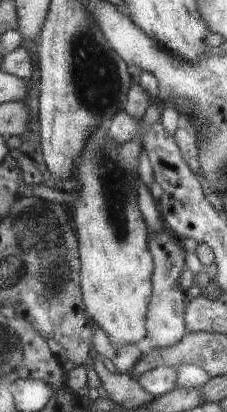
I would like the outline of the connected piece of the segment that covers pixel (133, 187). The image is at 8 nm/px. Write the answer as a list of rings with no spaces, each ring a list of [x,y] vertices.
[[[108,124],[94,128],[86,140],[86,150],[80,159],[76,176],[82,181],[79,201],[72,214],[80,237],[83,261],[83,292],[89,314],[116,345],[145,344],[148,332],[150,288],[155,265],[148,244],[148,228],[138,210],[138,158],[142,147],[130,141],[118,144],[108,134]]]

